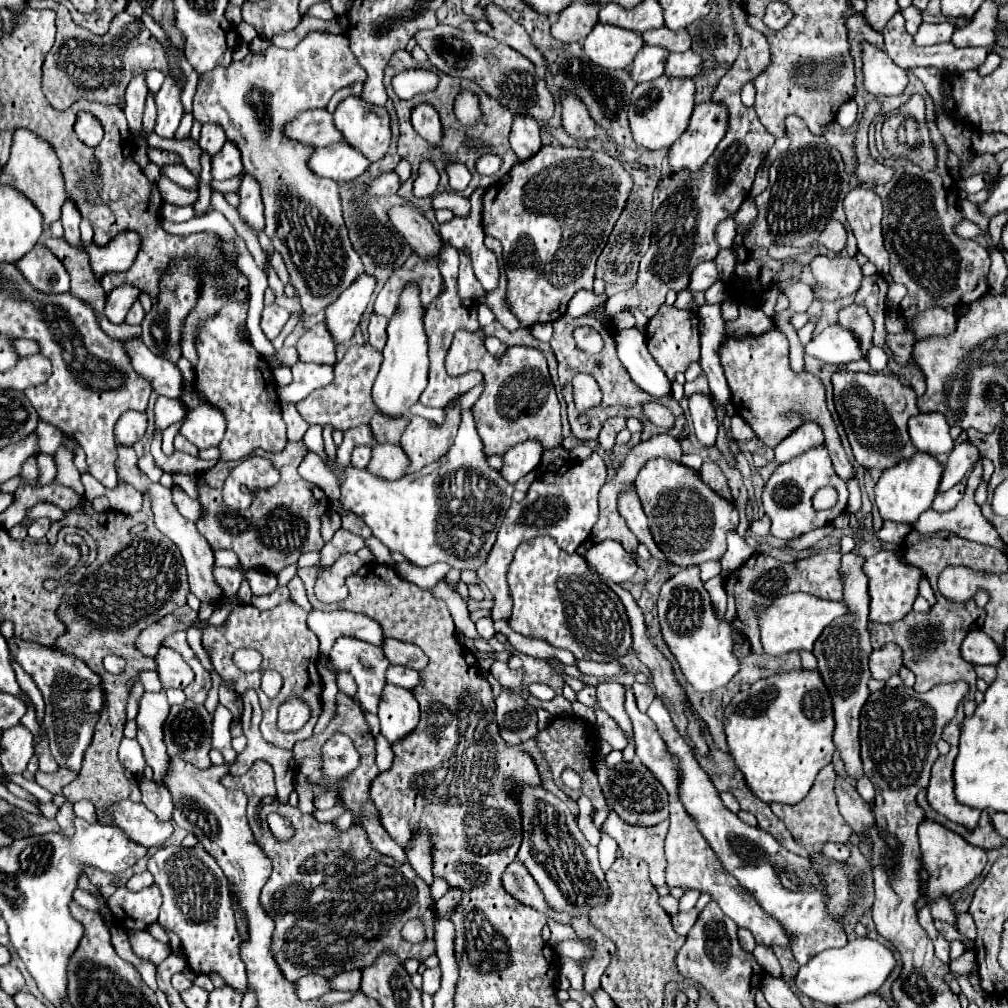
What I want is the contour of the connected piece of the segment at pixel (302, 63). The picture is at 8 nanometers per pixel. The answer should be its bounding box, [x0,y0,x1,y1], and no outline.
[193,30,365,316]

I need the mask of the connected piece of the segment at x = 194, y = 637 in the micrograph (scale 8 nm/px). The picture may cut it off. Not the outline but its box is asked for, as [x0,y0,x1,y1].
[187,626,213,670]

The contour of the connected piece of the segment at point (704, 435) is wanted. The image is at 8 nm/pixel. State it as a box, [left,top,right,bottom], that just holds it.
[689,394,719,446]

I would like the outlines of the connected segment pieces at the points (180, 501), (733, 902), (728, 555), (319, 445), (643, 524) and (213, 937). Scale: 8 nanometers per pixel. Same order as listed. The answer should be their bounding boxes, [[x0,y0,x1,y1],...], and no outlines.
[[173,490,203,522],[665,800,791,948],[720,531,753,578],[303,426,325,456],[619,484,665,558],[147,844,247,990]]

